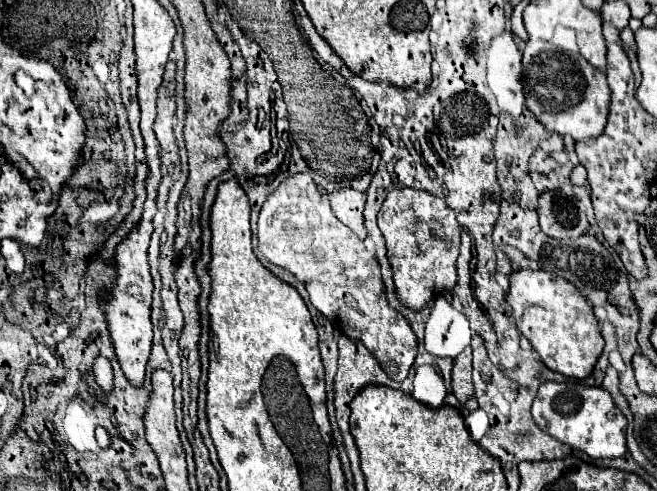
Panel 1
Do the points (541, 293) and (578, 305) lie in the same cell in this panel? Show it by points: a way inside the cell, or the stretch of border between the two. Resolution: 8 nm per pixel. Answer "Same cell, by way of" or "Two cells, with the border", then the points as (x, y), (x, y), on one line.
Same cell, by way of (560, 299)

